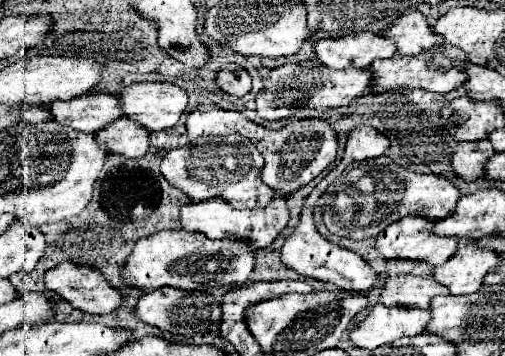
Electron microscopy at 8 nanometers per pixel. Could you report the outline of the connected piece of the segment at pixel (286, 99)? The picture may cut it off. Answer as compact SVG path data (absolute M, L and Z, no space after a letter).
M301 61L275 67L265 79L265 89L257 95L257 113L261 119L283 119L287 107L313 107L327 111L331 107L349 105L353 99L367 93L369 83L373 83L369 69L329 69L319 61Z

